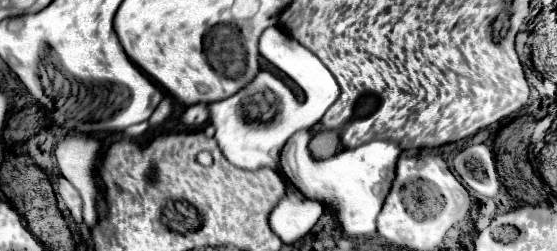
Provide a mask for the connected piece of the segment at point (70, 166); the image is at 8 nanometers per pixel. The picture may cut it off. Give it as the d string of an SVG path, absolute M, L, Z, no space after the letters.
M72 132L56 146L56 160L60 174L80 192L84 206L84 222L92 230L98 222L98 186L94 180L96 164L100 158L102 140L86 134Z

